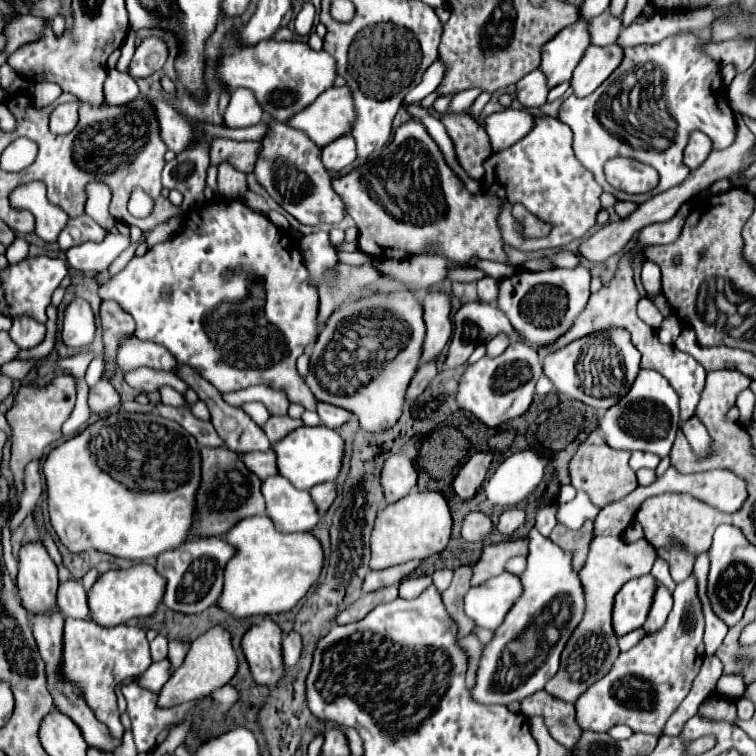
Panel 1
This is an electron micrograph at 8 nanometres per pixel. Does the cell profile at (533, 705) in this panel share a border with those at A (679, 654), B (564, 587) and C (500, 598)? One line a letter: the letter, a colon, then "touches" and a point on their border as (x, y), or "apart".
A: touches (576, 717)
B: touches (532, 693)
C: apart

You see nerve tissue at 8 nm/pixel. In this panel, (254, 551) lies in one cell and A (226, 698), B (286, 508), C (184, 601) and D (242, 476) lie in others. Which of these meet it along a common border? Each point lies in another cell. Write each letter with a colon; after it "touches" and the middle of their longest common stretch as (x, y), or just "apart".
A: apart
B: touches (285, 531)
C: touches (227, 564)
D: touches (243, 520)

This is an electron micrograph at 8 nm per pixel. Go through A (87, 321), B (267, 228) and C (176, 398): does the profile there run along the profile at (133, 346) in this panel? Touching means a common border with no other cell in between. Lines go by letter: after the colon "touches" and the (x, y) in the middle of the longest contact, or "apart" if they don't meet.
A: apart
B: touches (158, 344)
C: apart

